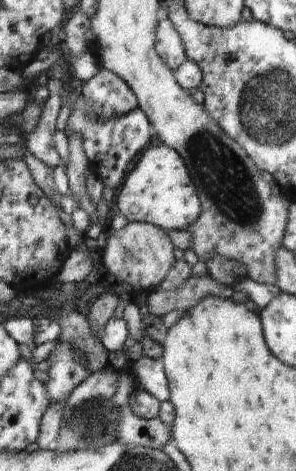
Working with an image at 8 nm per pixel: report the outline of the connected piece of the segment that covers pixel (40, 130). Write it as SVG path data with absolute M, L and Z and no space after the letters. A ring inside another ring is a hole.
M51 95L42 105L42 110L34 128L24 135L25 147L39 161L52 168L64 163L53 145L53 134L56 130L56 119L62 106L61 95Z

